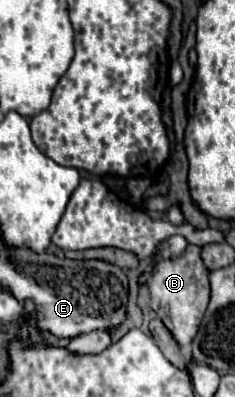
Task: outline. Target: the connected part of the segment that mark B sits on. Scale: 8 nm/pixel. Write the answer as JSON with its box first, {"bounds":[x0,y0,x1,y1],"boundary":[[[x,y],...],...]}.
{"bounds":[147,244,209,344],"boundary":[[[189,244],[183,256],[179,256],[177,260],[161,258],[147,284],[151,290],[151,308],[163,320],[163,324],[173,334],[177,344],[191,344],[209,304],[209,270],[201,260],[201,248]]]}

